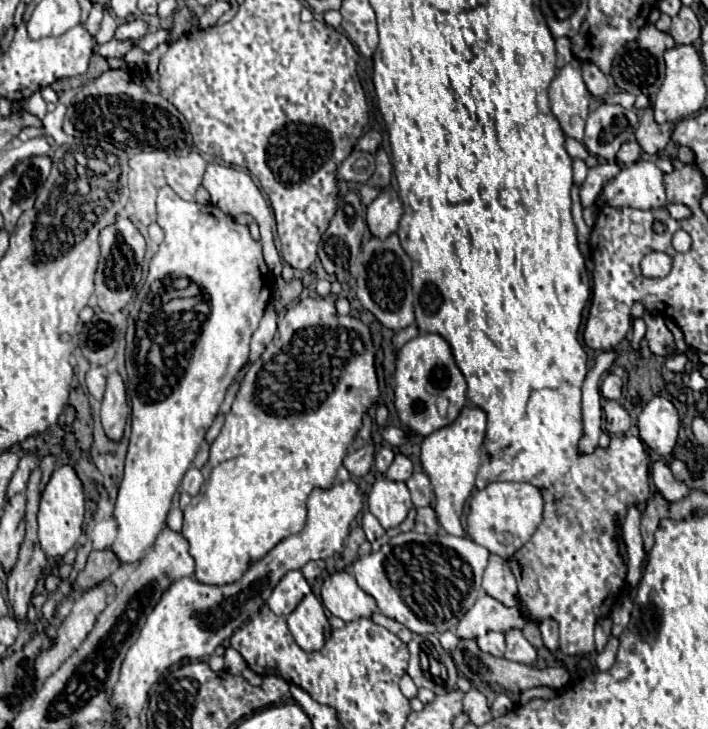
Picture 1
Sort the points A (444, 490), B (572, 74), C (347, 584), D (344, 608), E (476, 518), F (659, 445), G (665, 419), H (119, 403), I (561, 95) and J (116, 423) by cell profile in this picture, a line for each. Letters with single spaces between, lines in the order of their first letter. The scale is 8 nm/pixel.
A
B I
C D
E
F G
H J

